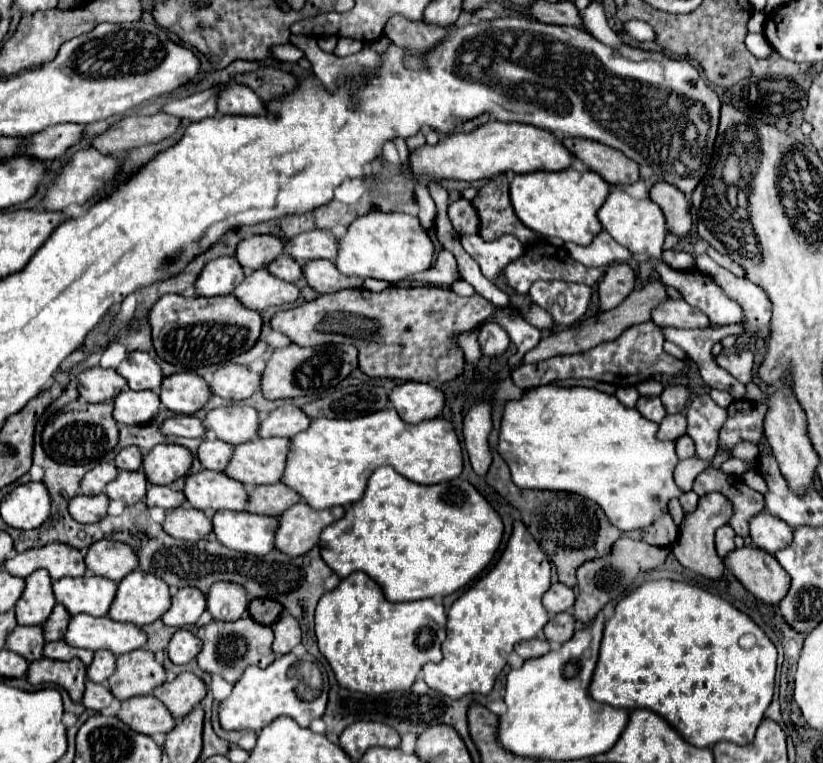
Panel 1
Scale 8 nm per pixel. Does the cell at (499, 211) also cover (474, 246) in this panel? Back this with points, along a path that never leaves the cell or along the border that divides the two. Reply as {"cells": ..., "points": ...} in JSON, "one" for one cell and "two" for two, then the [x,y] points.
{"cells":"two","points":[[478,233],[486,241],[496,240],[504,235],[512,234],[525,247]]}

